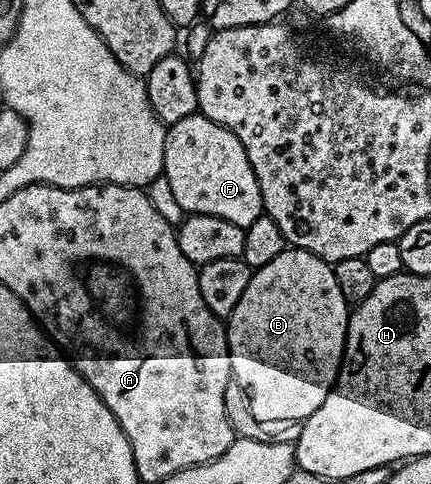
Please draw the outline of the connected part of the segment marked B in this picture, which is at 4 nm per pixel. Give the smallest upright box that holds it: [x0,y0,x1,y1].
[226,248,349,424]

